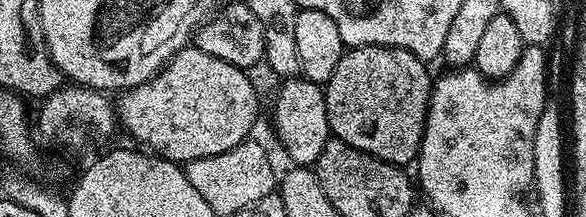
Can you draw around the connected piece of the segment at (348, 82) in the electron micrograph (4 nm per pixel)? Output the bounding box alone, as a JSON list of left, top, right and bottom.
[325,46,433,167]

